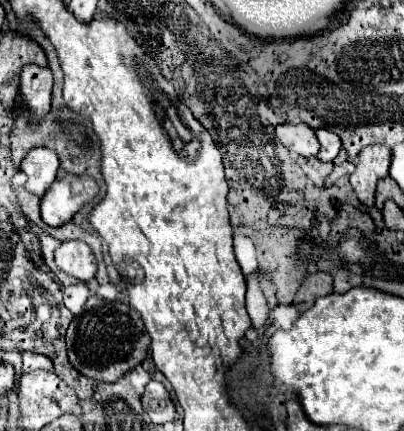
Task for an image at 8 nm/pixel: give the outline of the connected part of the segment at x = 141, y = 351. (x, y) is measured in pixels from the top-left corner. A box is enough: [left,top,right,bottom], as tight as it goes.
[66,295,150,383]

